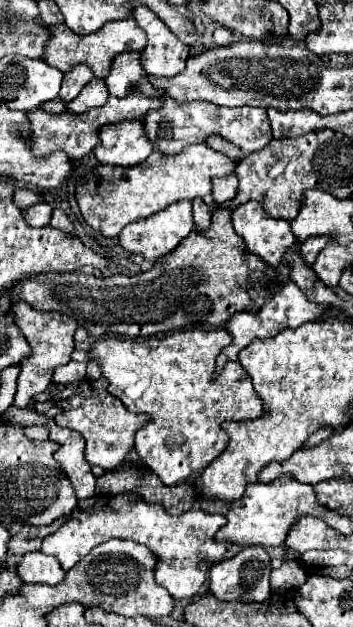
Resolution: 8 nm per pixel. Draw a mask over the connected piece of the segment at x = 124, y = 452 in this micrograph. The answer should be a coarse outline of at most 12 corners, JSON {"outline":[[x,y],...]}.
{"outline":[[85,379],[65,399],[59,427],[87,441],[91,467],[111,471],[131,459],[147,415],[135,415]]}

